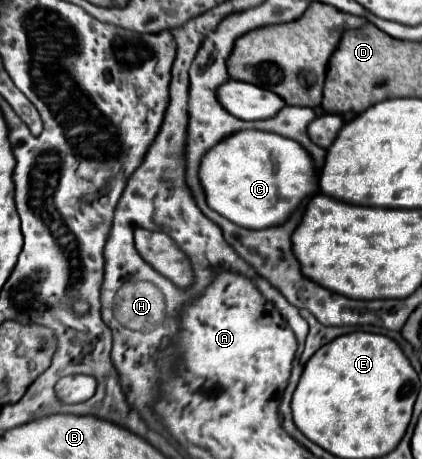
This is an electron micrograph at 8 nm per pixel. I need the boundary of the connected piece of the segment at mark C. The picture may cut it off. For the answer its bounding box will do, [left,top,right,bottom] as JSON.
[198,129,318,229]

